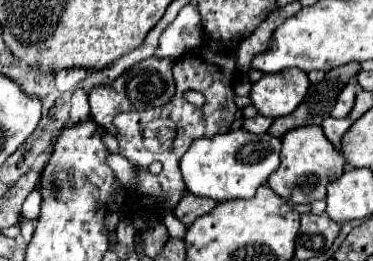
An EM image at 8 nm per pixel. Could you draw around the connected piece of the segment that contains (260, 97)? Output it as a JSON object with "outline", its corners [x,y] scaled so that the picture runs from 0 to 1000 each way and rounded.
{"outline":[[[775,261],[743,284],[710,284],[673,330],[668,375],[694,437],[748,452],[780,437],[828,337],[828,299],[802,261]]]}

